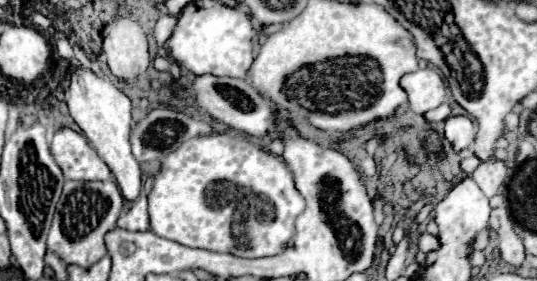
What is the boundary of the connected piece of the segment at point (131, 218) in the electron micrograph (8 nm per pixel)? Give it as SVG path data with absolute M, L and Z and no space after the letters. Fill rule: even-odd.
M142 194L132 206L124 208L120 218L116 220L116 226L126 230L146 230L148 224L150 224L150 218L146 212L146 194Z

